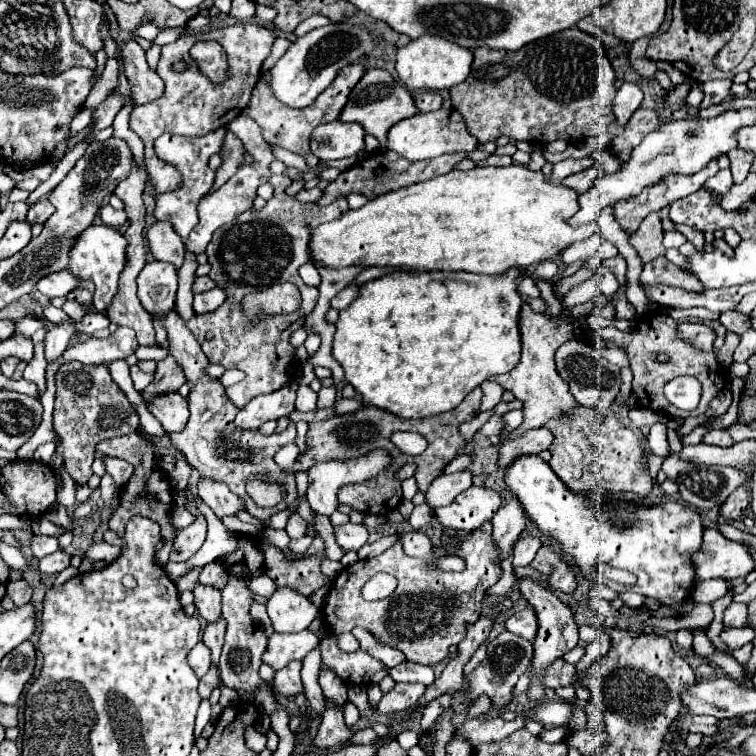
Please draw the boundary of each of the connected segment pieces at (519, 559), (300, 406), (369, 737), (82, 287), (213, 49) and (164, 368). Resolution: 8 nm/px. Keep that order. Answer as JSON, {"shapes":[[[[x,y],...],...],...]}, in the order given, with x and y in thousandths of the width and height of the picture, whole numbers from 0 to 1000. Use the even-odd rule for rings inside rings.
{"shapes":[[[[692,702],[689,710],[687,710],[687,716],[681,718],[679,750],[681,750],[681,753],[684,753],[684,750],[697,750],[697,747],[705,742],[705,737],[708,737],[708,731],[710,731],[713,724],[716,724],[713,710],[708,710],[708,708],[700,705],[700,702]]],[[[396,509],[390,541],[393,544],[417,544],[417,533],[419,533],[419,520],[411,517],[409,509]]],[[[485,962],[485,964],[472,964],[459,983],[470,983],[470,985],[472,985],[472,983],[483,983],[483,985],[491,985],[496,978],[499,978],[496,967]]],[[[104,372],[104,377],[89,390],[89,396],[102,398],[102,401],[107,401],[107,403],[112,403],[112,406],[120,406],[123,385],[126,385],[123,374],[118,374],[118,372]]],[[[263,54],[255,65],[255,75],[261,78],[266,94],[276,99],[284,110],[292,110],[298,104],[298,67],[284,54]]],[[[216,475],[208,480],[208,493],[200,509],[189,515],[189,528],[197,533],[208,522],[221,522],[237,517],[237,512],[245,507],[242,491],[234,485],[231,475]]]]}

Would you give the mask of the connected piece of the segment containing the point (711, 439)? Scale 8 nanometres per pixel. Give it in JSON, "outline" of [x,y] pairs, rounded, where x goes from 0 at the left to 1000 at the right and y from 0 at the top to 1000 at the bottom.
{"outline":[[[938,567],[930,575],[927,583],[935,586],[935,589],[948,589],[948,591],[964,591],[964,589],[970,589],[970,581],[967,581],[967,575],[959,567]]]}

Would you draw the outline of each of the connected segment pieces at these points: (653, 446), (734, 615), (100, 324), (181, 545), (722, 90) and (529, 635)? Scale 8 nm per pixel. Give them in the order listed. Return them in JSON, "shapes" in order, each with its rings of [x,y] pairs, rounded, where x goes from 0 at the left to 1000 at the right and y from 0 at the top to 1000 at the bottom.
{"shapes":[[[[866,560],[860,566],[857,582],[857,590],[861,597],[872,603],[884,603],[886,598],[886,589],[882,581],[882,570],[880,570],[880,562],[877,560]]],[[[967,798],[956,811],[956,824],[967,829],[983,829],[983,821],[988,816],[988,800],[985,798]]],[[[118,411],[107,427],[99,427],[99,433],[104,433],[107,440],[112,443],[123,443],[126,438],[131,435],[142,435],[144,433],[144,419],[139,414],[131,414],[131,411]]],[[[247,644],[242,652],[247,657],[247,676],[253,676],[258,681],[258,689],[250,697],[245,697],[234,705],[234,710],[229,716],[224,742],[247,742],[247,739],[253,739],[258,734],[258,729],[269,721],[271,705],[274,705],[274,689],[258,668],[258,657],[253,652],[253,644]]],[[[951,104],[951,107],[938,107],[930,112],[930,134],[925,139],[925,144],[935,144],[940,139],[954,136],[962,126],[964,126],[964,115],[967,115],[967,104]]],[[[697,803],[687,811],[679,811],[673,819],[671,819],[671,832],[692,845],[700,845],[705,848],[708,840],[710,840],[710,813],[705,808],[705,803]]]]}

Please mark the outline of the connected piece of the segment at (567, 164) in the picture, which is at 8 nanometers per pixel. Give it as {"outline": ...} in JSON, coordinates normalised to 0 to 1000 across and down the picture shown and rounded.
{"outline":[[[774,208],[774,210],[747,210],[747,213],[739,213],[734,216],[731,221],[731,239],[745,239],[747,234],[758,231],[758,229],[766,229],[766,226],[774,226],[784,218],[787,213],[782,208]]]}

